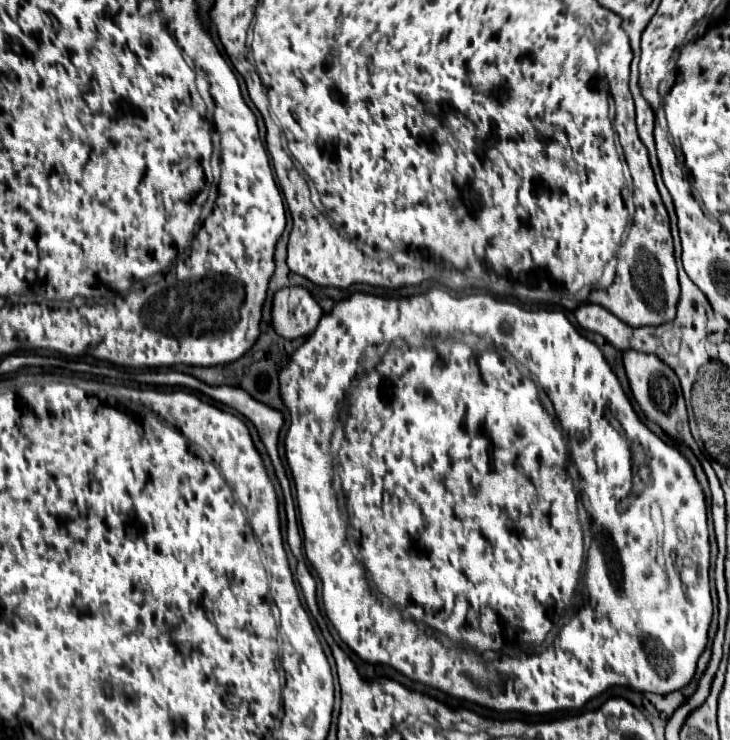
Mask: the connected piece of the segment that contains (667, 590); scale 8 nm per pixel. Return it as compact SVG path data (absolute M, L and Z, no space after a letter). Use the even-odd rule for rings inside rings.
M431 290L431 292L427 292L427 294L423 294L423 296L417 296L417 298L411 298L411 300L405 300L405 298L401 298L401 300L393 300L393 298L379 298L379 296L371 296L371 294L361 294L361 292L357 292L357 294L353 294L353 296L351 296L351 298L349 298L349 300L343 300L343 302L339 302L339 304L335 304L335 308L333 308L333 312L331 312L331 314L327 314L327 316L323 316L323 318L321 318L321 322L319 322L319 326L317 326L317 330L315 330L315 332L313 332L313 334L311 334L311 336L309 336L309 340L307 340L307 342L305 342L305 344L303 344L303 346L301 346L301 348L299 348L299 350L297 350L297 352L295 352L295 354L293 354L293 356L291 356L291 362L289 362L289 364L287 364L287 366L285 366L285 368L283 368L283 370L281 370L281 372L279 372L279 382L281 382L281 398L283 398L283 402L285 402L285 404L287 404L287 408L289 408L289 410L291 410L291 426L289 426L289 430L287 430L287 440L289 440L289 442L287 442L287 444L285 444L285 450L287 450L287 460L289 460L289 468L291 468L291 474L293 474L293 480L295 480L295 490L297 490L297 506L299 506L299 516L301 516L301 526L303 526L303 544L305 544L305 554L307 554L307 560L309 560L309 562L311 562L311 564L313 564L313 568L315 568L315 570L317 570L317 574L319 574L319 578L321 578L321 582L323 582L323 604L325 604L325 610L327 610L327 616L329 616L329 620L331 620L331 622L333 622L333 626L335 626L335 628L337 628L337 632L339 632L339 636L341 636L341 640L343 640L343 642L347 642L347 646L349 646L349 648L351 648L351 650L353 650L353 652L355 652L355 654L357 654L357 656L359 656L359 658L363 658L363 660L367 660L367 662L373 662L373 664L387 664L387 666L393 666L393 668L395 668L395 670L399 670L399 672L403 672L403 674L405 674L405 676L409 676L409 678L411 678L411 680L417 680L417 682L423 682L423 684L427 684L427 686L433 686L433 688L439 688L439 690L443 690L443 692L449 692L449 694L453 694L453 696L457 696L457 698L461 698L461 700L469 700L469 702L477 702L477 704L481 704L481 706L487 706L487 708L493 708L493 710L519 710L519 712L527 712L527 714L549 714L549 712L555 712L555 710L575 710L575 708L581 708L581 706L583 706L583 704L585 704L585 702L587 702L587 700L591 700L591 698L595 698L595 696L597 696L597 694L601 694L601 692L603 692L603 690L607 690L607 688L609 688L609 686L613 686L613 684L619 684L619 686L629 686L629 688L633 688L633 690L639 690L639 692L655 692L655 694L669 694L669 692L673 692L673 690L679 690L679 688L683 688L683 686L685 686L685 684L687 684L687 682L689 682L689 680L691 680L691 678L693 678L693 674L695 674L695 666L697 666L697 658L699 658L699 654L701 654L701 652L703 652L703 648L705 648L705 644L707 644L707 630L709 630L709 622L711 622L711 614L713 614L713 602L711 602L711 594L709 594L709 532L707 532L707 512L705 512L705 496L703 496L703 490L701 490L701 486L699 486L699 482L697 482L697 480L695 480L695 474L693 474L693 468L691 468L691 466L689 466L689 462L687 462L687 460L685 460L685 458L683 458L683 456L681 456L681 454L679 454L679 452L677 452L677 450L675 450L675 448L673 448L673 446L667 446L667 444L665 444L665 442L663 442L663 440L659 440L659 438L657 438L657 436L655 436L655 434L653 434L653 432L651 432L651 430L649 430L649 428L647 428L647 426L645 426L645 424L643 424L643 422L641 422L641 420L639 420L639 416L637 416L637 414L635 414L635 410L633 410L633 406L632 406L632 405L631 405L631 402L629 402L629 398L627 398L627 396L625 396L625 392L623 392L623 388L621 388L621 384L619 384L619 380L617 380L617 376L615 376L615 374L613 374L613 370L611 370L611 368L609 368L609 364L607 364L607 362L605 362L605 358L603 358L603 354L601 354L601 352L599 352L599 348L597 348L597 346L595 346L595 344L593 344L593 342L591 342L591 340L587 340L587 338L585 338L585 336L581 336L581 334L579 334L579 332L577 332L577 328L575 328L575 326L573 326L573 324L571 324L571 322L569 322L569 320L563 320L563 316L565 316L565 314L563 314L563 312L529 312L529 310L521 310L521 308L519 308L519 306L515 306L515 304L509 304L509 302L497 302L497 300L495 300L495 298L491 298L491 296L487 296L487 294L471 294L471 296L465 296L465 298L453 298L453 296L449 296L449 294L447 294L447 292L441 292L441 290ZM455 332L461 332L461 334L475 334L475 336L479 336L479 338L481 338L481 340L483 340L483 342L487 342L487 344L493 344L493 348L505 348L505 350L507 350L507 352L509 352L509 354L499 354L499 352L495 352L495 350L487 350L487 352L481 352L481 354L479 354L479 352L477 352L477 350L473 350L473 348L469 348L469 346L467 346L467 348L461 348L461 344L455 344L455 342L451 342L451 340L439 340L439 336L441 336L441 334L455 334ZM413 336L415 336L415 338L425 338L425 340L435 340L435 338L437 338L437 340L435 340L435 342L433 342L433 344L425 344L425 346L423 346L423 348L419 348L419 350L415 350L415 348L413 348L413 350L411 350L411 348L409 348L409 350L401 350L401 348L395 348L395 346L391 346L391 348L389 348L389 352L387 352L387 354L385 354L385 358L383 358L383 362L381 362L381 366L379 366L379 368L377 368L377 370L375 370L375 372L371 372L371 374L367 374L367 376L365 376L365 378L367 378L367 380L365 380L365 378L363 378L363 380L361 380L361 386L357 386L357 388L353 388L353 392L351 392L351 394L349 394L349 402L351 402L351 408L349 408L349 418L347 418L347 422L345 422L345 442L343 442L343 446L341 446L341 450L339 450L339 454L341 454L341 468L343 468L343 474L341 474L341 480L343 480L343 490L345 490L345 496L347 496L347 502L349 502L349 524L351 524L351 526L353 526L353 528L355 528L355 530L357 530L357 534L359 534L359 536L361 536L361 556L363 556L363 564L365 564L365 566L367 566L367 570L369 570L369 574L371 574L371 578L373 578L373 582L375 582L375 584L377 584L377 590L379 590L379 592L381 592L381 594L387 594L387 596L389 596L389 598L393 598L393 600L395 600L395 604L397 604L397 606L399 606L399 608L401 608L401 610L409 610L409 612L411 612L411 614L413 614L413 618L415 618L415 620L417 620L417 622L421 622L421 620L419 620L419 618L417 618L417 616L415 616L415 612L413 612L413 608L415 608L415 610L425 610L425 612L435 612L435 614L439 614L439 616L443 616L443 620L445 620L445 626L447 626L447 628L445 628L445 634L447 634L447 636L449 636L449 638L451 638L451 640L455 640L455 638L453 638L453 636L461 636L461 638L463 638L463 640L465 640L465 642L467 642L467 644L469 644L469 646L471 646L471 648L477 648L477 650L471 650L471 648L459 648L459 646L455 646L455 644L451 644L451 646L447 646L447 644L443 644L443 642L441 642L441 638L439 638L439 634L431 634L431 632L425 632L425 630L423 630L423 626L419 626L419 624L417 624L417 622L411 622L411 618L405 618L405 616L403 616L403 614L399 614L399 612L397 612L397 610L395 610L395 608L391 608L391 606L387 606L387 604L383 604L383 602L381 602L381 600L379 600L379 598L377 598L377 594L375 594L375 590L373 590L373 588L371 588L371 586L369 586L369 584L367 584L367 576L365 576L365 568L363 568L363 564L361 564L361 562L359 562L359 560L357 560L357 558L355 558L355 556L353 556L353 552L351 552L351 546L349 546L349 544L347 544L347 534L345 534L345 528L347 528L347 510L345 510L345 508L343 508L343 504L339 504L339 500L337 500L337 496L335 496L335 492L333 492L333 488L331 488L331 486L333 486L333 462L335 462L335 456L333 456L333 454L331 454L331 450L329 450L329 448L331 448L331 436L333 436L333 432L335 432L335 424L337 424L337 412L339 412L339 408L343 408L343 406L345 406L345 396L347 396L347 392L349 392L349 388L351 388L351 384L353 384L353 380L355 380L355 378L357 378L357 374L361 374L361 372L363 372L363 364L361 364L361 360L363 360L363 356L365 356L365 348L367 348L367 344L371 344L371 346L375 346L375 344L377 344L377 346L381 346L381 344L389 344L389 342L393 342L393 338L413 338ZM515 360L519 360L519 362L521 362L521 364L523 364L523 366L527 366L527 370L529 370L529 372L531 372L531 374L533 374L533 376L535 376L535 380L537 380L537 384L539 384L539 388L541 388L541 390L543 390L543 392L545 392L545 394L547 394L547 396L549 396L549 398L551 398L551 402L553 402L553 408L555 408L555 414L557 414L557 420L559 420L559 424L560 424L560 426L561 426L561 428L563 428L563 430L567 430L567 434L569 434L569 446L565 446L565 440L563 440L563 432L561 432L561 430L559 430L559 424L557 424L557 422L555 422L555 416L551 416L551 414L549 414L549 412L547 412L547 410L545 410L545 406L543 406L543 404L541 404L541 400L539 400L539 390L537 390L537 386L535 386L535 382L531 382L531 378L527 378L527 376L521 376L521 372L519 372L519 368L517 368L517 366L515 366ZM491 436L493 436L493 450L491 450L491 446L487 446L487 440L491 440ZM579 498L580 498L580 499L581 499L581 500L582 500L582 502L583 502L583 506L585 506L585 510L587 510L587 514L589 514L589 518L591 518L591 526L589 526L589 530L591 530L591 534L593 534L593 542L591 542L591 546L589 546L589 552L587 552L587 564L585 564L585 572L583 572L583 578L581 578L581 558L583 558L583 530L581 530L581 524L579 524L579 522L577 522L577 516L575 516L575 514L577 514L577 508L575 508L575 502L578 502L578 499L579 499ZM675 572L679 572L679 584L675 584L675 578L673 578L673 574L675 574ZM579 578L581 578L581 580L583 580L583 600L585 600L585 602L583 602L583 604L581 604L581 608L579 608L579 610L577 610L577 612L575 612L575 614L573 614L573 616L571 616L571 618L569 618L569 620L567 620L567 618L565 618L565 620L563 620L563 624L561 624L561 630L559 630L559 634L557 634L557 638L555 638L555 640L553 640L553 644L549 644L549 646L547 646L547 648L543 648L543 652L531 652L531 654L521 654L521 656L519 656L519 658L509 658L509 656L503 656L503 658L499 658L499 660L493 660L493 664L495 664L495 665L492 665L492 664L490 664L490 666L489 666L489 665L485 665L485 664L484 664L484 663L482 663L482 662L479 662L479 661L476 661L476 662L474 662L474 663L472 663L472 662L471 662L471 658L477 658L477 660L481 660L481 658L483 658L483 656L481 656L481 654L479 654L479 650L481 650L481 652L485 652L485 650L503 650L503 644L505 644L505 642L507 642L507 638L509 638L509 636L511 636L511 634L509 634L509 632L513 632L513 634L515 634L515 636L517 636L517 640L519 640L519 642L521 642L521 644L531 644L531 646L537 646L537 644L541 644L541 642L543 642L543 640L545 640L545 639L546 639L546 636L547 636L547 635L548 635L548 633L549 633L549 632L550 632L550 631L551 631L551 629L552 629L552 627L553 627L553 618L555 618L555 614L559 614L559 612L561 612L561 610L563 610L563 606L565 606L565 604L567 604L567 602L569 602L569 596L571 596L571 590L575 590L575 588L579 588Z

